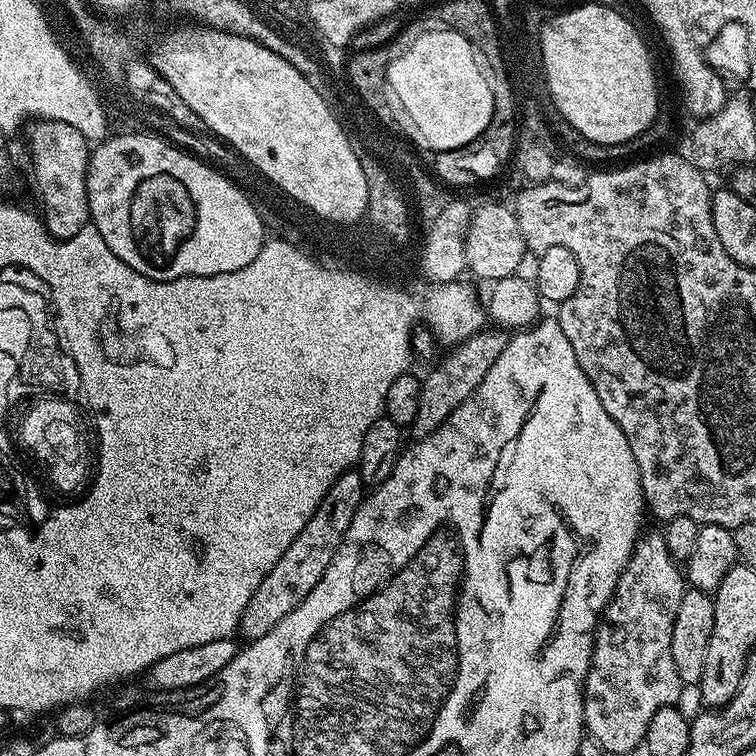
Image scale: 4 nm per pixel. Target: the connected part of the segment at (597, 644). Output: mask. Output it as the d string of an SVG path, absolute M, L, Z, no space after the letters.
M663 531L636 537L630 558L596 626L592 665L584 680L584 727L608 752L632 752L643 745L646 726L658 710L679 705L682 685L670 654L674 618L686 591L686 576L673 560Z

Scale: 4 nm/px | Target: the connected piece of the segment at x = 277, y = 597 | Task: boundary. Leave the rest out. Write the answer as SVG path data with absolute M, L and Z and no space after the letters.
M349 470L343 472L326 490L326 498L318 502L318 510L310 514L310 522L302 526L302 534L286 546L286 554L274 562L274 566L262 578L258 590L250 594L250 602L242 610L242 618L238 629L238 636L241 641L251 642L262 638L262 634L270 634L290 610L299 606L306 594L322 582L322 574L326 574L326 566L334 562L334 554L338 554L338 546L342 546L342 538L346 530L350 530L350 522L354 522L354 514L358 514L358 506L364 500L366 495L366 485L362 482L359 471Z

